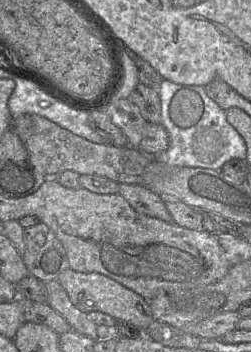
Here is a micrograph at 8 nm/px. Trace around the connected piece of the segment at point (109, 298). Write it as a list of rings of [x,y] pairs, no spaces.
[[[67,268],[59,274],[57,281],[64,288],[73,305],[82,312],[106,313],[116,321],[128,322],[142,331],[154,320],[151,308],[142,296],[103,274],[82,273]]]

